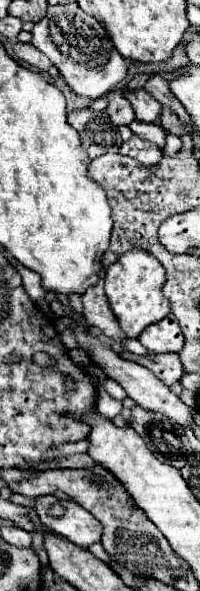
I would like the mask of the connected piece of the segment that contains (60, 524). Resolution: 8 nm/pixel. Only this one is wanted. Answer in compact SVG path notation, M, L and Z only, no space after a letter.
M43 495L35 501L35 511L39 513L45 527L67 537L75 545L91 547L101 543L103 525L75 501L63 501L55 495Z

